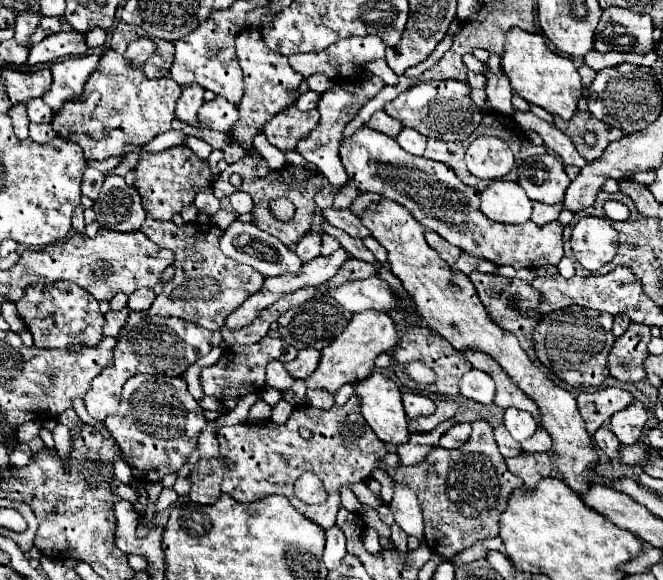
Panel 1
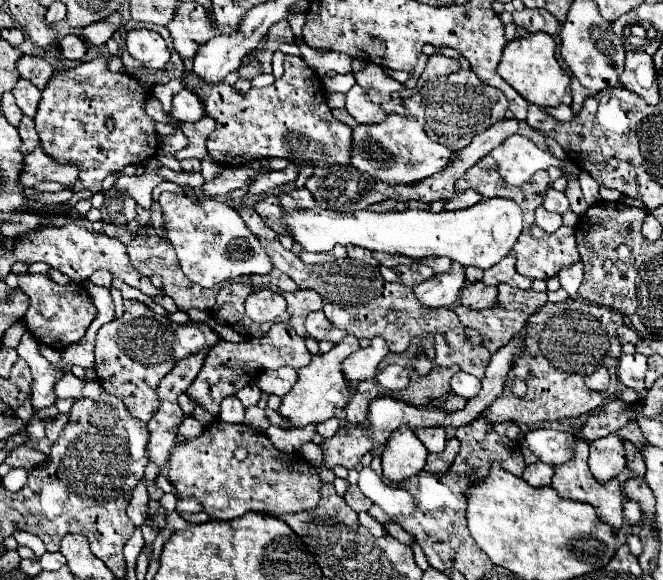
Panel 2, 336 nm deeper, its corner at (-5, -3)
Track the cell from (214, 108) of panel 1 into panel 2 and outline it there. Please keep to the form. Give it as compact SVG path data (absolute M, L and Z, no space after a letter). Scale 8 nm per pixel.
M181 90L171 100L171 116L179 122L197 122L205 116L201 100L191 90Z

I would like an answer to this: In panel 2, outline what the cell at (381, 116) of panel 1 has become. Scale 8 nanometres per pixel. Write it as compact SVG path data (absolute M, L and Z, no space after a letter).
M353 86L347 94L347 104L345 108L349 110L349 114L359 122L359 124L373 124L373 122L379 122L383 118L387 118L387 114L383 112L381 106L373 104L367 96L367 92L361 88L361 86Z

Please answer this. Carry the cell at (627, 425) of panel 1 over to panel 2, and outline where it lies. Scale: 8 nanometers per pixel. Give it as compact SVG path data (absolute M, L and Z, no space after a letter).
M617 434L589 444L589 470L599 484L617 478L625 470L625 448Z

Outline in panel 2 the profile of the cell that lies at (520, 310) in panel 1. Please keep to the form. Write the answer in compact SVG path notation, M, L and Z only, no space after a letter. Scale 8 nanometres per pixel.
M465 268L465 272L467 280L465 286L461 288L459 302L467 308L477 308L477 310L491 308L491 304L495 304L495 288L483 284L483 270Z

